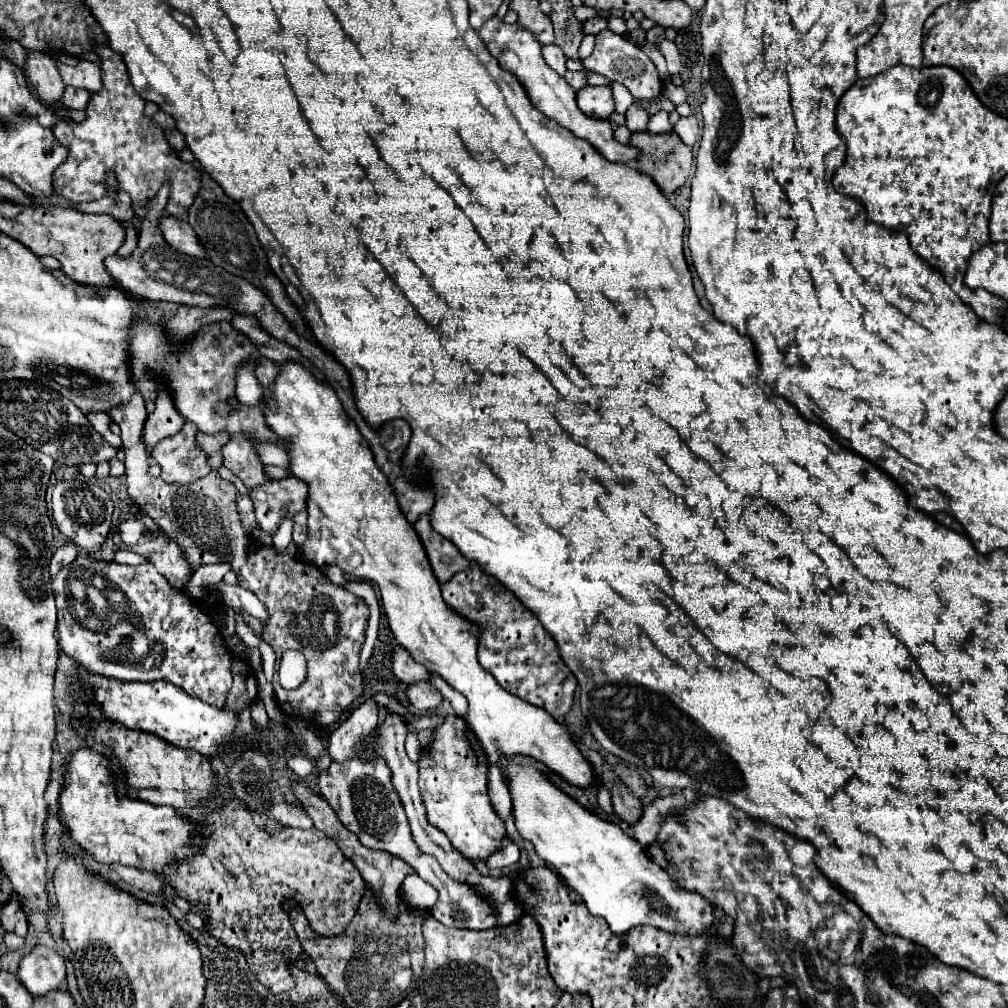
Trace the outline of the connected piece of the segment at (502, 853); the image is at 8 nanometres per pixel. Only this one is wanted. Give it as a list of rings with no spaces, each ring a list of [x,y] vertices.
[[[506,843],[498,853],[494,853],[486,865],[490,869],[506,869],[506,867],[514,867],[520,861],[520,849],[516,843]]]

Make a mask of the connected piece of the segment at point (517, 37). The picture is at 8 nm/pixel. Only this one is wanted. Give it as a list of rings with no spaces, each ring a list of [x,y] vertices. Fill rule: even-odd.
[[[492,15],[478,31],[478,35],[482,37],[482,41],[486,43],[488,51],[498,59],[500,67],[514,73],[520,83],[524,85],[524,89],[528,91],[530,101],[548,117],[552,117],[556,123],[560,123],[562,127],[570,129],[576,137],[586,139],[590,145],[594,145],[608,161],[612,163],[636,163],[640,153],[636,147],[632,145],[622,145],[614,139],[612,135],[612,127],[610,121],[606,119],[594,119],[594,117],[586,117],[578,105],[576,105],[576,97],[574,97],[574,89],[566,83],[564,77],[560,77],[554,69],[550,69],[540,53],[540,43],[534,37],[534,33],[526,27],[522,27],[520,23],[504,23],[498,15]]]

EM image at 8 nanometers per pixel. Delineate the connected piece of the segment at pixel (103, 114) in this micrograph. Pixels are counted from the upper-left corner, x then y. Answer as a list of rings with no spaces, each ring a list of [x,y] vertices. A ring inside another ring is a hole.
[[[102,45],[102,49],[94,51],[102,59],[104,87],[100,93],[92,93],[90,105],[86,107],[86,119],[82,123],[56,125],[54,129],[56,139],[70,149],[68,161],[54,173],[54,191],[74,203],[100,199],[106,193],[104,173],[112,169],[116,171],[118,187],[126,191],[132,201],[142,201],[154,197],[160,185],[168,179],[172,183],[172,193],[166,211],[172,217],[180,217],[188,211],[200,189],[200,173],[192,163],[184,163],[178,159],[176,151],[168,145],[162,127],[144,115],[146,101],[130,83],[130,75],[122,55],[108,45]]]

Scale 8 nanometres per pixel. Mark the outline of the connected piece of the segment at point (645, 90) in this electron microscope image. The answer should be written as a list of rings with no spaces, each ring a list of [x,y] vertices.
[[[604,29],[596,35],[596,47],[590,57],[582,59],[582,65],[590,73],[600,73],[608,77],[610,81],[622,83],[632,93],[634,99],[654,99],[662,93],[662,81],[658,77],[658,71],[652,59],[636,43],[632,43],[626,35],[618,35],[610,29]]]

